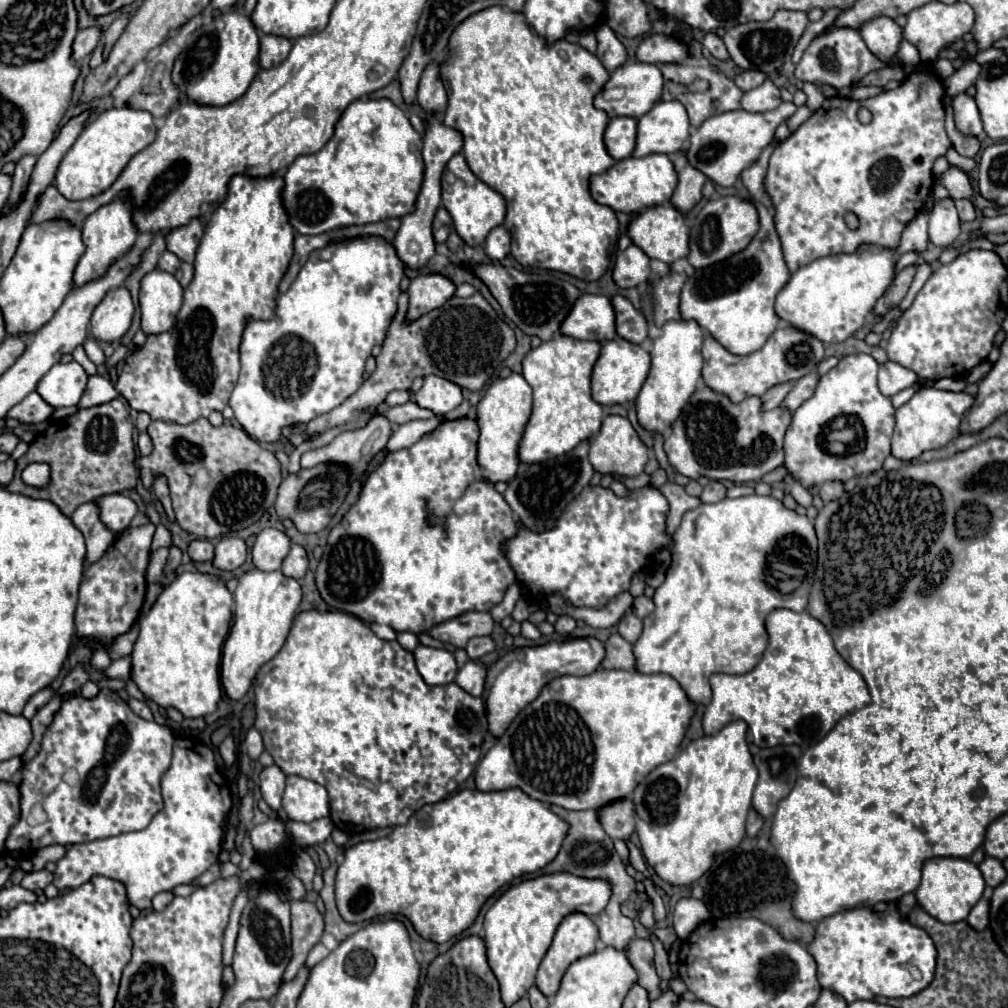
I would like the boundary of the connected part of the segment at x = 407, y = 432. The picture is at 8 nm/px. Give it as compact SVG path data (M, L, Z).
M432 418L432 420L412 420L408 424L400 424L392 430L390 438L388 438L388 444L386 444L386 450L402 450L402 448L408 448L412 444L416 444L422 434L434 430L442 418Z

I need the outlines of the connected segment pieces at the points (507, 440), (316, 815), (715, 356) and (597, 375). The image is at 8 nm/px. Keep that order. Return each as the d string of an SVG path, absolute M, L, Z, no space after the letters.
M510 374L504 380L494 380L484 398L478 402L478 464L488 482L510 482L520 466L518 446L524 434L524 426L532 414L532 388L522 374Z
M300 776L286 778L282 806L288 818L296 822L314 822L330 816L330 802L326 788Z
M786 324L780 326L760 350L748 356L734 356L726 352L714 338L706 336L702 356L704 356L704 368L702 368L704 384L710 390L716 390L718 394L732 398L732 402L742 402L744 398L750 396L762 396L766 390L770 390L776 384L796 382L802 376L812 374L812 368L816 374L818 362L824 358L824 344L818 338Z
M614 338L602 346L600 358L592 370L592 398L602 406L634 402L650 370L650 354L642 344Z

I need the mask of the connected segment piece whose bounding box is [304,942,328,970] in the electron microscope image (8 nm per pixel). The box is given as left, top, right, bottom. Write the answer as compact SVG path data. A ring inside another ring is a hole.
M318 942L312 950L310 950L310 954L308 954L308 958L306 958L306 968L310 970L310 968L314 968L322 958L326 958L328 956L328 950L326 950L326 946L322 944L322 942Z

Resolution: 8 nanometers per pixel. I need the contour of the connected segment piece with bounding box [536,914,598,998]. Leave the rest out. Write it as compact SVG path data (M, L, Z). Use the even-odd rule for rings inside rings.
M570 914L562 920L562 924L558 926L556 934L554 934L554 940L552 940L552 946L548 948L540 968L538 968L538 974L536 974L536 986L538 990L548 998L548 996L554 996L556 990L560 988L560 982L562 982L562 976L566 972L566 968L582 958L582 956L588 956L596 950L596 942L598 942L598 930L596 930L596 924L586 916L586 914Z

